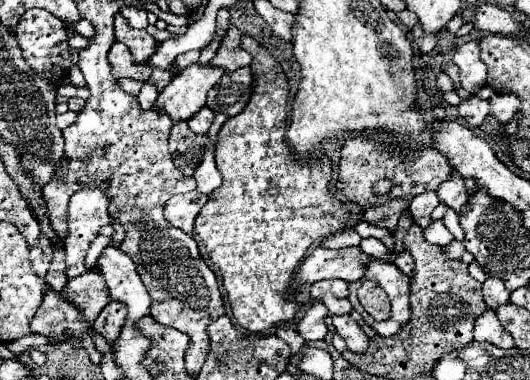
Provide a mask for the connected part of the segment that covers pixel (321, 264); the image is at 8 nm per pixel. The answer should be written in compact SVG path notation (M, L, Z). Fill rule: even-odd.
M318 247L300 265L300 271L294 279L294 289L298 289L302 283L316 283L322 279L344 279L348 283L358 281L370 261L374 261L374 257L366 255L360 247Z

